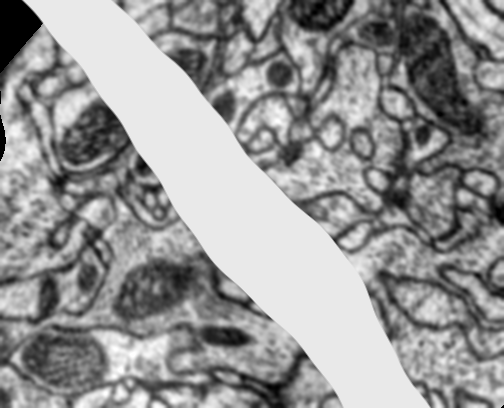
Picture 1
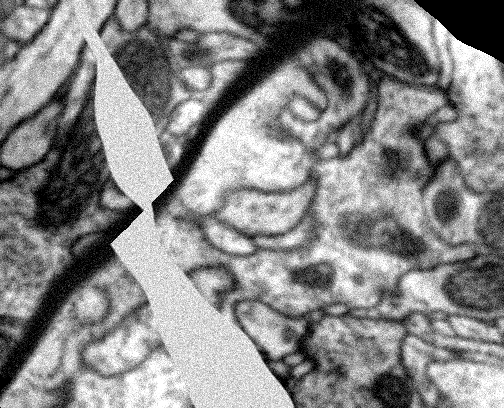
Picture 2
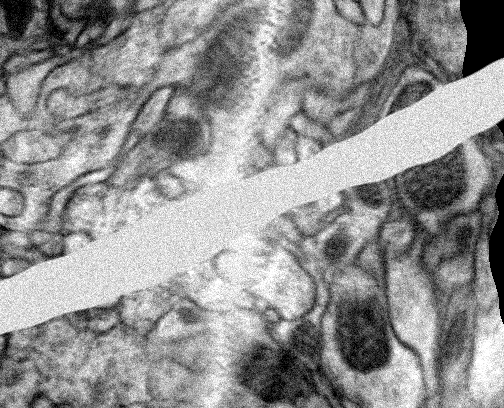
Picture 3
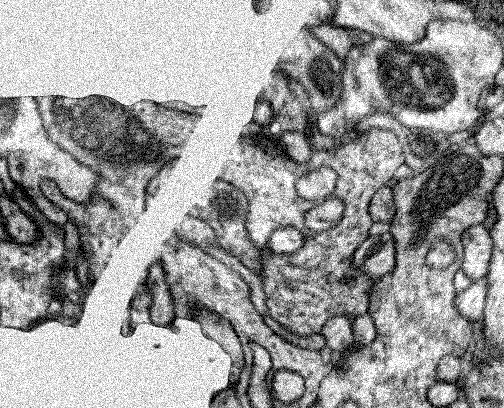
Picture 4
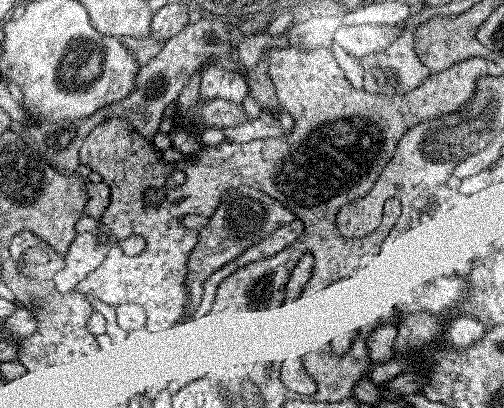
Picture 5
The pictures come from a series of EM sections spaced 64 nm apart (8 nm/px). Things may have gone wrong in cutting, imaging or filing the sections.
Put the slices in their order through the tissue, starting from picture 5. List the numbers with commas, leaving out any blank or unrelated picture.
5, 3, 4, 1, 2

